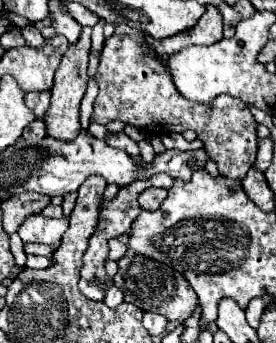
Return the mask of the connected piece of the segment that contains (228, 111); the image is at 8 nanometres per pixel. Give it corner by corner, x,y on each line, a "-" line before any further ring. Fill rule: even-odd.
118,25
114,35
104,41
96,71
100,93
94,101
92,119
102,125
116,119
136,125
152,135
182,133
192,129
204,141
204,149
208,149
210,159
218,165
220,175
228,179
244,179
248,169
254,165
258,149
258,123
254,121
250,109
240,103
240,99
232,99
225,94
209,104
188,103
188,99
184,99
174,87
172,73
164,59
146,43
144,35
146,33
140,29
126,29
126,25

